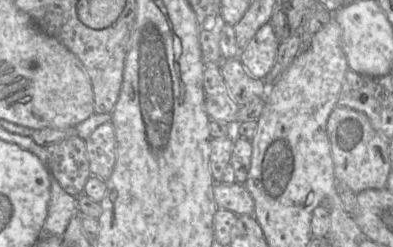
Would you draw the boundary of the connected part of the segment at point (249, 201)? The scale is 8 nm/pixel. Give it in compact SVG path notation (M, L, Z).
M215 182L213 195L218 209L226 209L236 215L254 213L254 200L244 184Z

